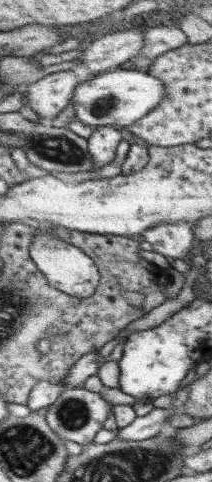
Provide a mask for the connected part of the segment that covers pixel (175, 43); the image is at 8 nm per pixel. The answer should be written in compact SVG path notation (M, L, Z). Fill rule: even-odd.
M157 26L154 28L148 28L144 31L144 42L138 50L136 56L126 60L120 64L121 69L137 69L134 66L134 59L138 57L144 57L144 59L152 59L164 51L180 47L186 44L186 34L180 29L174 26Z

